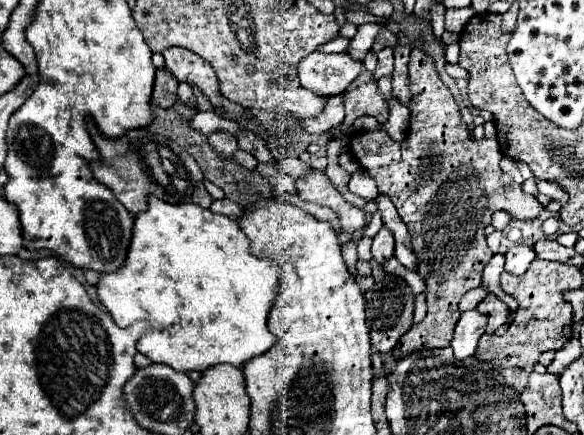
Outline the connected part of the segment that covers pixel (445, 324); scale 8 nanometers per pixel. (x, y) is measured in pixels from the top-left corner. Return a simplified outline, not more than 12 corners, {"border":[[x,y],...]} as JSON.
{"border":[[412,48],[410,132],[350,152],[412,234],[428,314],[394,348],[450,344],[492,258],[496,210],[544,206],[500,184],[434,60]]}

